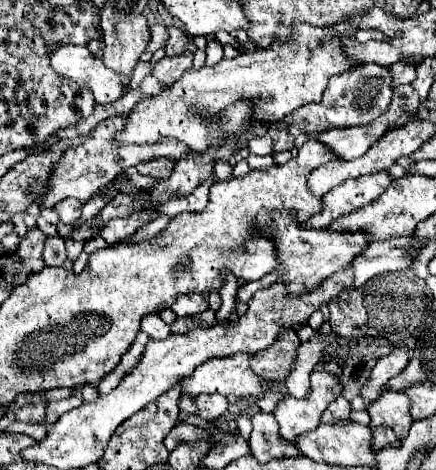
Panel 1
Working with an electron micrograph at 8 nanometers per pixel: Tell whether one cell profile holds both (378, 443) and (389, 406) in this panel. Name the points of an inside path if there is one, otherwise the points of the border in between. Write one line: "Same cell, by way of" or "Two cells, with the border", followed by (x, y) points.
Two cells, with the border (372, 429), (378, 428), (379, 426), (387, 427), (388, 429), (393, 430), (395, 436), (397, 436), (397, 438), (399, 438), (399, 440), (401, 441)

